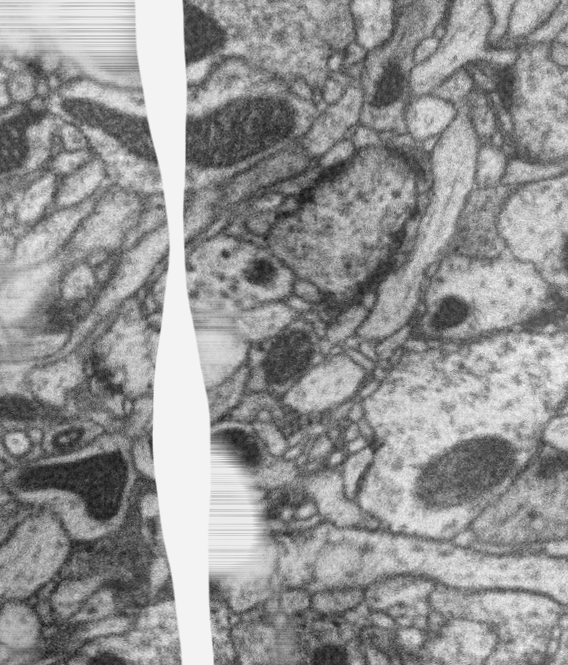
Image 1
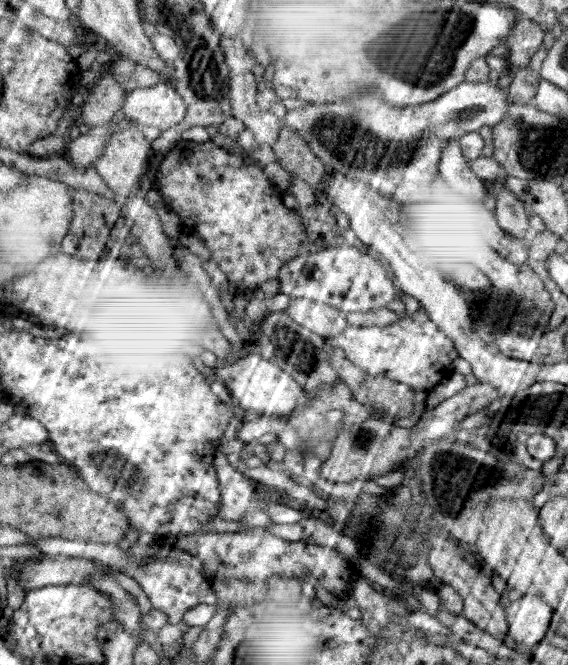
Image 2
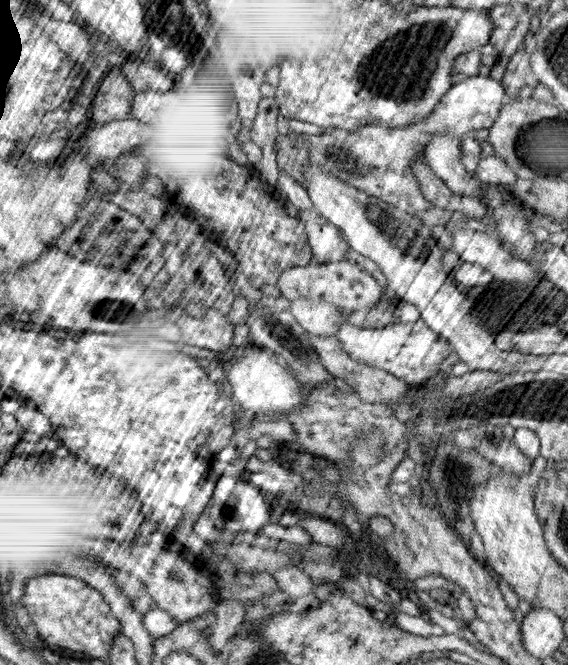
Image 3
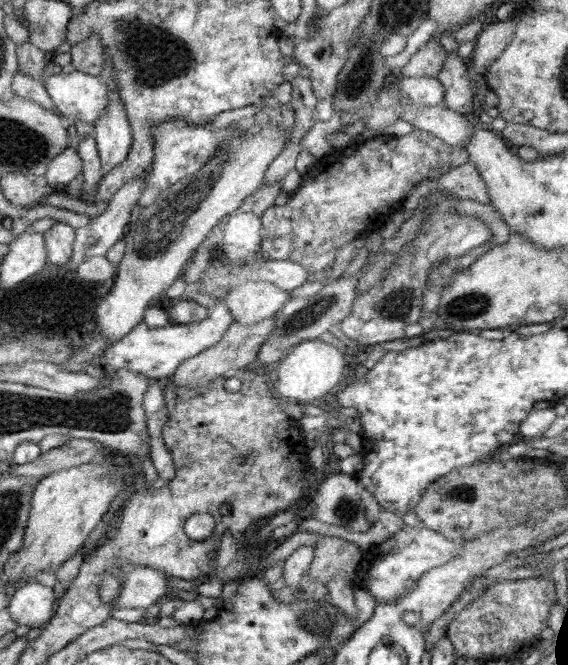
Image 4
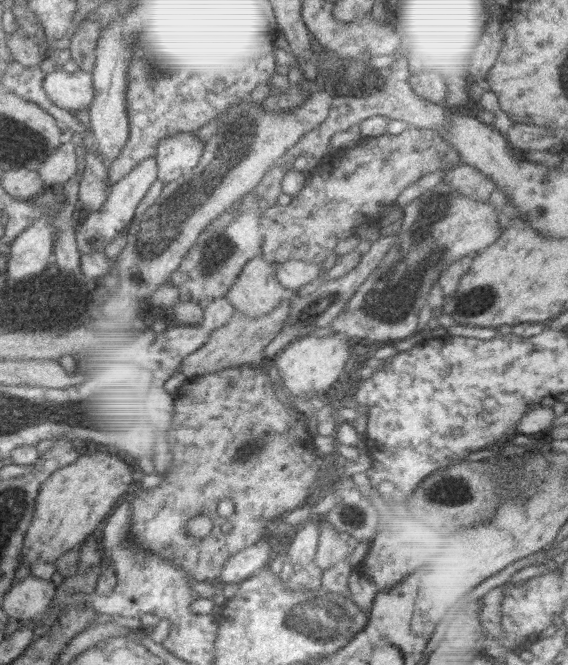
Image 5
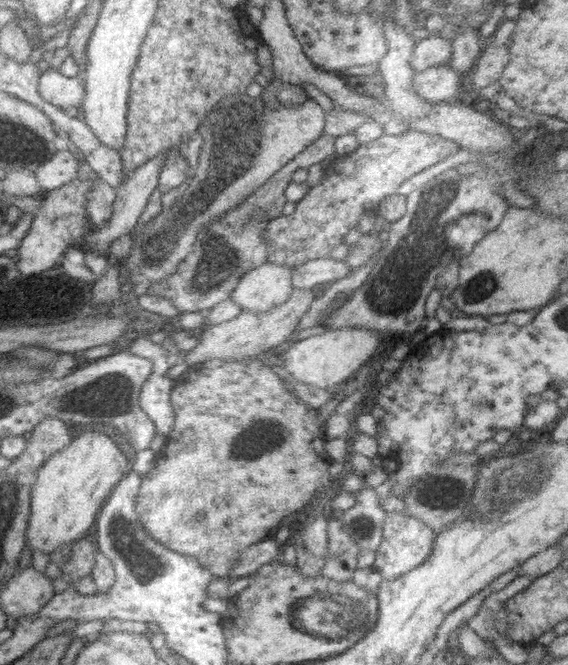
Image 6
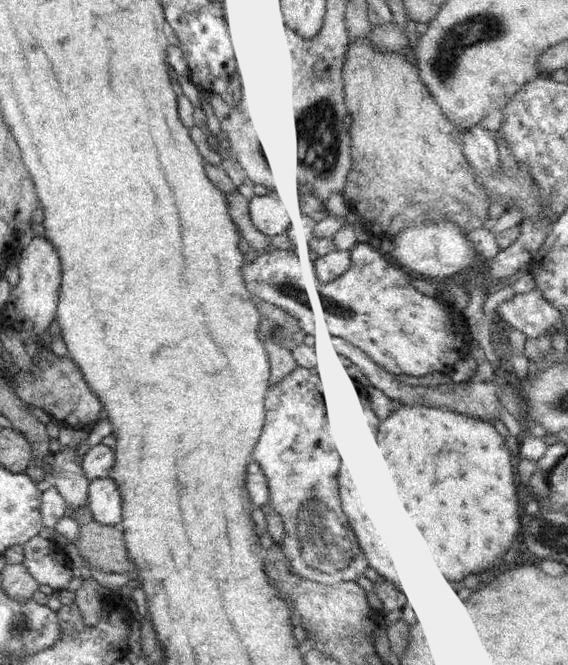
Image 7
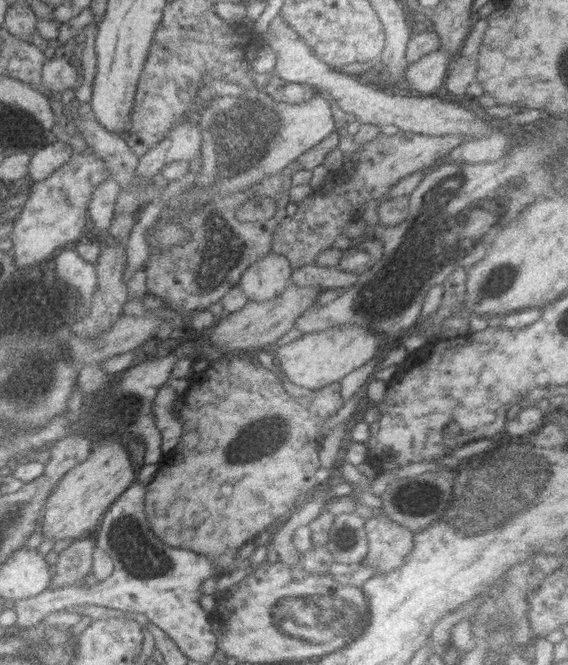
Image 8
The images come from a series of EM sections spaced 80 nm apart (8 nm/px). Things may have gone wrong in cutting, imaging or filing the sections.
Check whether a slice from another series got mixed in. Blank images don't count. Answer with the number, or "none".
7

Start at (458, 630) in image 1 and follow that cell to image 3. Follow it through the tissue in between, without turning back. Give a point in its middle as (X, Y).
(122, 659)

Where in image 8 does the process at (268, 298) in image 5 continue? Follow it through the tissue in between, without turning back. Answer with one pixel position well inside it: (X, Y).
(266, 280)

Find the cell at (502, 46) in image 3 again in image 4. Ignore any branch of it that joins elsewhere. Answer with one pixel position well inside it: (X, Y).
(48, 18)

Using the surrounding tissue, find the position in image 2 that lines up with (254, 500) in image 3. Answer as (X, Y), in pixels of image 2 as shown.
(249, 495)

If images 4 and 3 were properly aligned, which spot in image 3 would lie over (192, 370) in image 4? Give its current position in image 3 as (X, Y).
(373, 372)

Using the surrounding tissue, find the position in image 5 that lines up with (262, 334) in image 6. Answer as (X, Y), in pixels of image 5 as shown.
(256, 332)

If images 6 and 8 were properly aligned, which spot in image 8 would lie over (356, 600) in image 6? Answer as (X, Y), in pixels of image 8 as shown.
(337, 605)

